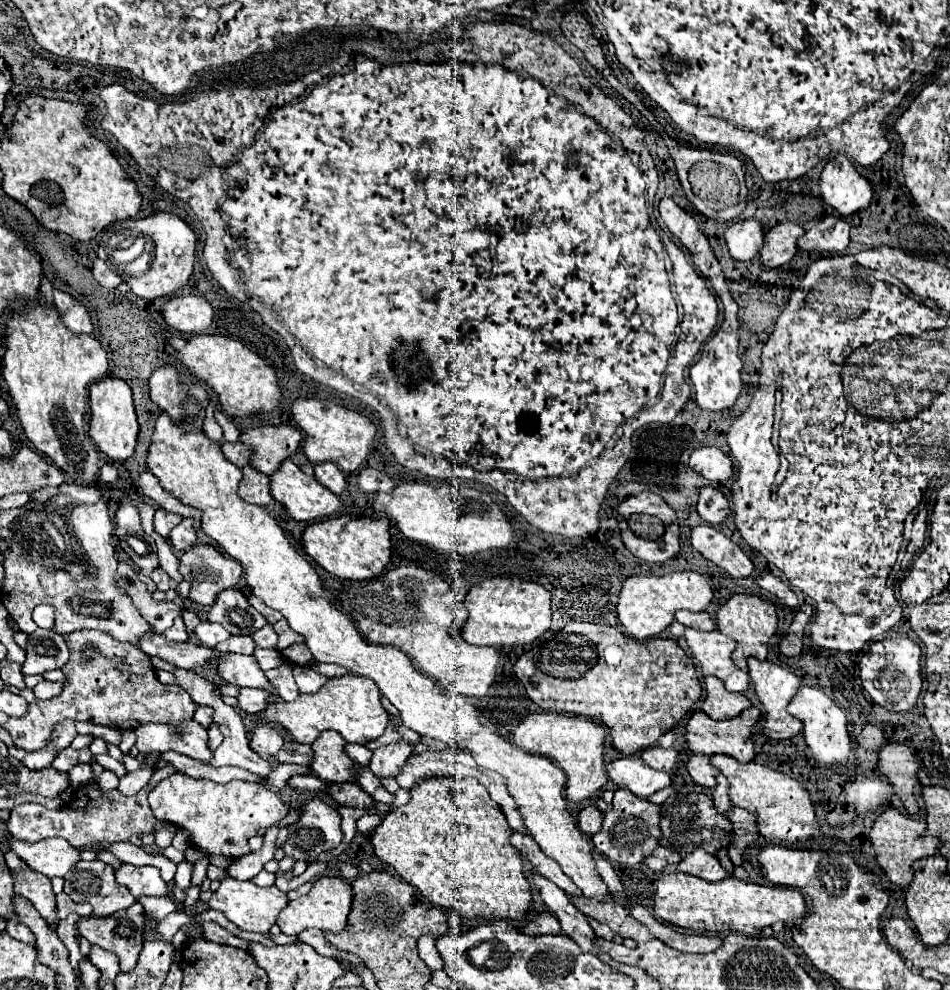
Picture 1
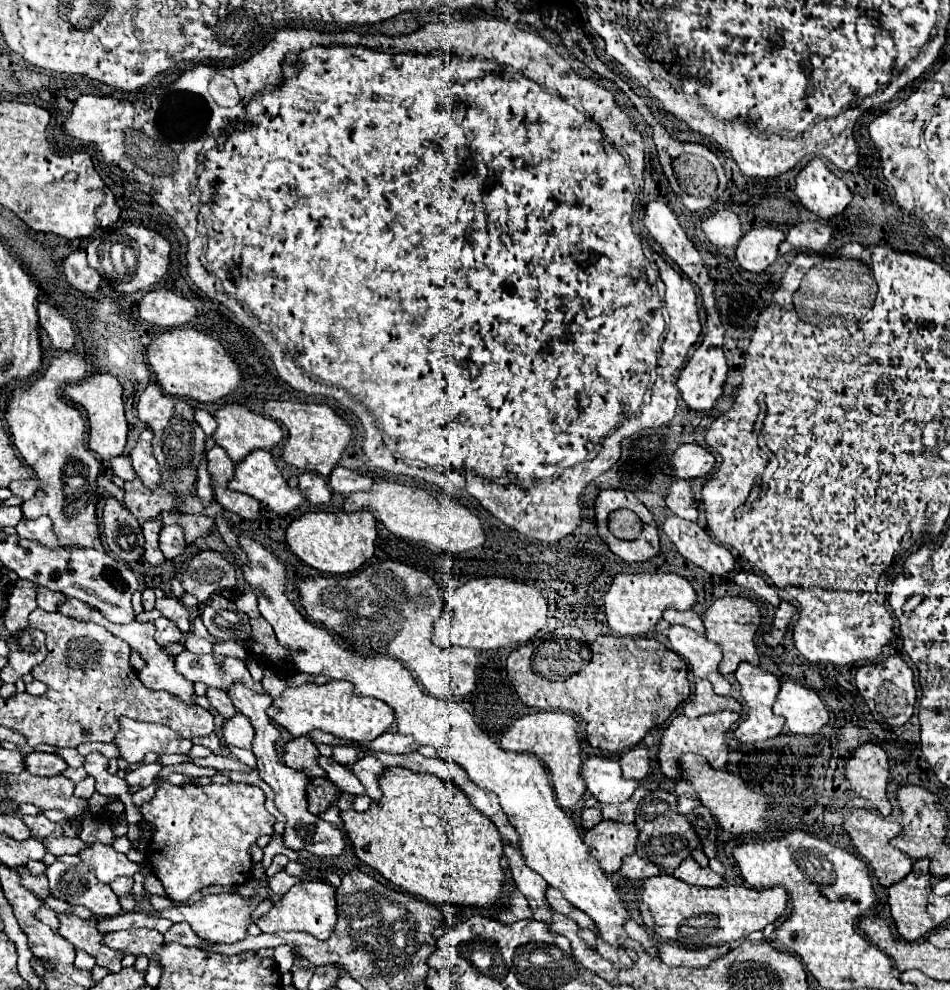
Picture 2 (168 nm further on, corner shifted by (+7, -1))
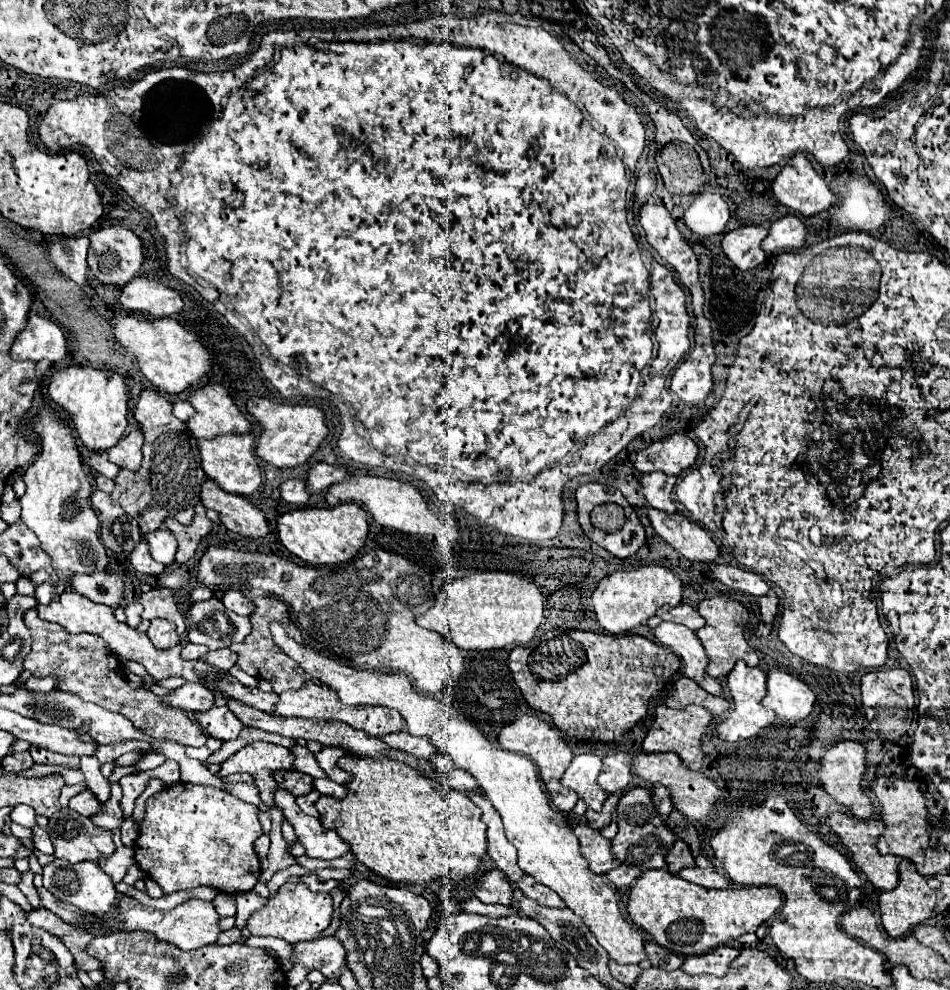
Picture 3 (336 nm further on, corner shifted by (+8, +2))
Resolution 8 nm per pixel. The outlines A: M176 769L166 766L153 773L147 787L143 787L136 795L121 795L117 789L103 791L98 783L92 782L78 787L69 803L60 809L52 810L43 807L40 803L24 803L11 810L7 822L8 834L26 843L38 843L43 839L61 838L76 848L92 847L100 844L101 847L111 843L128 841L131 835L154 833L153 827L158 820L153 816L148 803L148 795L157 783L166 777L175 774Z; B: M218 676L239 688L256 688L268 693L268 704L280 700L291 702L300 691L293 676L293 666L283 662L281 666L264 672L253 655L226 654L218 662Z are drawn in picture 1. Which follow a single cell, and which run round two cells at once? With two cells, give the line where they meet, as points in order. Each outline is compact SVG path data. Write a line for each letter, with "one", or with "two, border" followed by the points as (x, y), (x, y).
A: one
B: two, border (265, 672), (264, 675), (275, 688), (280, 699)

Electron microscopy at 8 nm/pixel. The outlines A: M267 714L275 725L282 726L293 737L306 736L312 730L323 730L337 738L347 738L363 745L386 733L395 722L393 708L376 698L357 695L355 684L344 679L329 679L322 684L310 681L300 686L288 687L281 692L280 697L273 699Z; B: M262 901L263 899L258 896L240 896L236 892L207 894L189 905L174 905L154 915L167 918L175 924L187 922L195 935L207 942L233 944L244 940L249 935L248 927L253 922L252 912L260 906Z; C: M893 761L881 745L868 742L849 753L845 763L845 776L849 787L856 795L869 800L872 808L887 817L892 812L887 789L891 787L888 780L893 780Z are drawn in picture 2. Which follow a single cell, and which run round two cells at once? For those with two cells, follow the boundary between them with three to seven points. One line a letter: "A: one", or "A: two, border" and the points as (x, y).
A: one
B: one
C: one

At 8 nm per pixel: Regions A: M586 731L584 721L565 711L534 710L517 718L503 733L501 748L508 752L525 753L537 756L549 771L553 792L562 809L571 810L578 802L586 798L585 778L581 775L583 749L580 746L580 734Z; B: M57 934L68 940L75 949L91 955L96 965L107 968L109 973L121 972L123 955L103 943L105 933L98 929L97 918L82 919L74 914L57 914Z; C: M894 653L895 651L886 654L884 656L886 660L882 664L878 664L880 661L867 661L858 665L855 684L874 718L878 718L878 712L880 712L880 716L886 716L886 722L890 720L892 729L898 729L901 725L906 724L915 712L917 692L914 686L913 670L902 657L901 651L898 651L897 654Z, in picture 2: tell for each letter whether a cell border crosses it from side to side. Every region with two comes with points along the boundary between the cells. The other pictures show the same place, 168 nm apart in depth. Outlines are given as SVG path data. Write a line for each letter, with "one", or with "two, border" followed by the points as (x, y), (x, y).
A: one
B: one
C: one

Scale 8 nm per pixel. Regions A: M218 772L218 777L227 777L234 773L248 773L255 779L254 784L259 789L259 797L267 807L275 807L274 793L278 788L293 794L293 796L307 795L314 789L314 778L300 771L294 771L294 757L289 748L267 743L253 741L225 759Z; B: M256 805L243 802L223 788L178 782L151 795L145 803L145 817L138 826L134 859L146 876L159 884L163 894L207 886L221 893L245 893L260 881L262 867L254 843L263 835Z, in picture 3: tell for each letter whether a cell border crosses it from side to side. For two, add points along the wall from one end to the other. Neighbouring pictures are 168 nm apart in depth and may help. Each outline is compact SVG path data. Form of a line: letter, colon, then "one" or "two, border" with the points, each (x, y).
A: two, border (293, 770), (291, 768), (280, 768), (273, 775), (273, 780), (278, 787)
B: one

